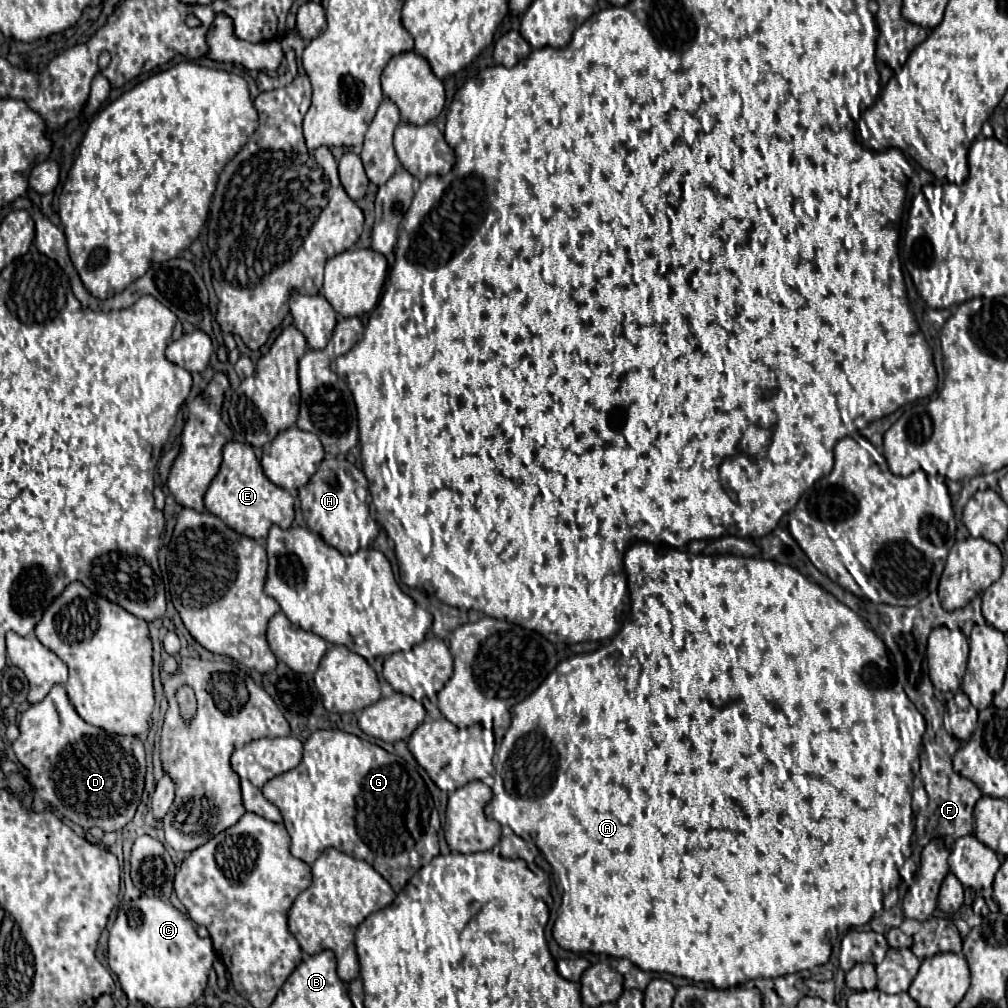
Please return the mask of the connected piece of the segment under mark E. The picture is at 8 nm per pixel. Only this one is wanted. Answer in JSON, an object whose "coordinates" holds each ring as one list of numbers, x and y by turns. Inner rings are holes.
{"coordinates":[[237,441,223,447,221,469,205,493,205,509,217,515,225,525,231,525,237,533,251,539,265,539,271,525,289,529,293,523,293,497,265,477,253,447]]}

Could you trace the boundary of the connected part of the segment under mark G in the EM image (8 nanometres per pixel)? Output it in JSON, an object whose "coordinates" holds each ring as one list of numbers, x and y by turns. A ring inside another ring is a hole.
{"coordinates":[[315,731,305,741,303,761,295,769,267,781,263,795,283,815,285,827,291,835,291,855,307,865,313,865,323,849,335,847,349,857,367,861,383,879,389,881,393,891,399,893,423,865,425,853,431,851,427,861,439,855,439,813,417,769,411,769,401,757,387,753,379,745,363,741,357,735,345,731]]}

